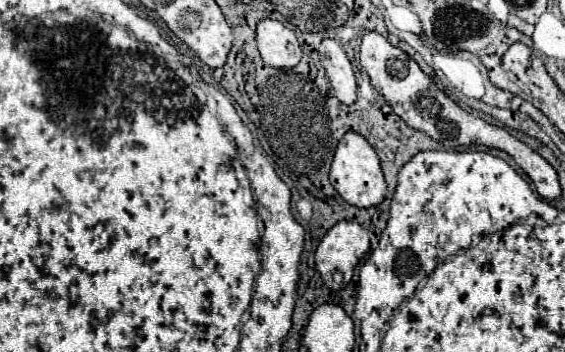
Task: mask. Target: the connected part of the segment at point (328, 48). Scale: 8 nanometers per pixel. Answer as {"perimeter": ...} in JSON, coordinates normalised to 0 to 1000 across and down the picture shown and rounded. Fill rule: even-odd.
{"perimeter":[[[573,111],[566,139],[566,179],[577,196],[577,219],[605,293],[630,287],[630,213],[605,139],[591,111]]]}

